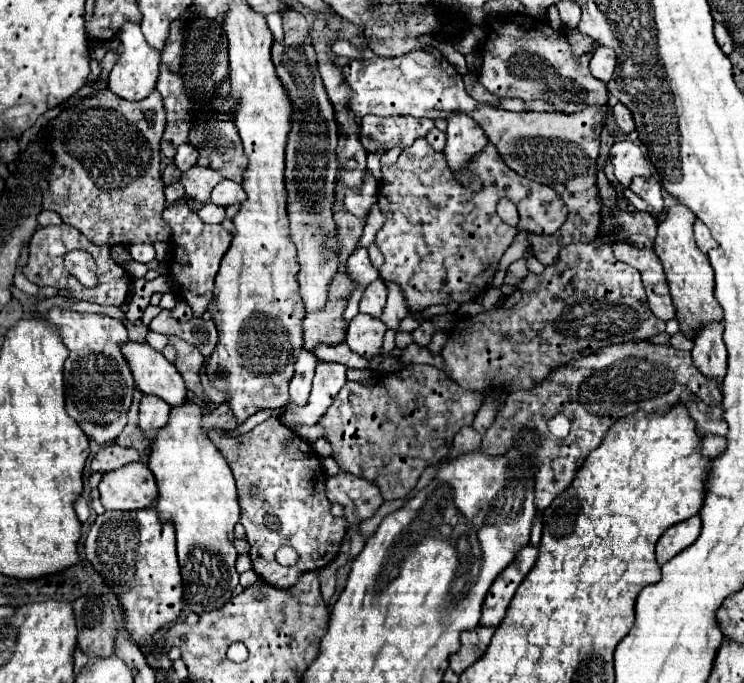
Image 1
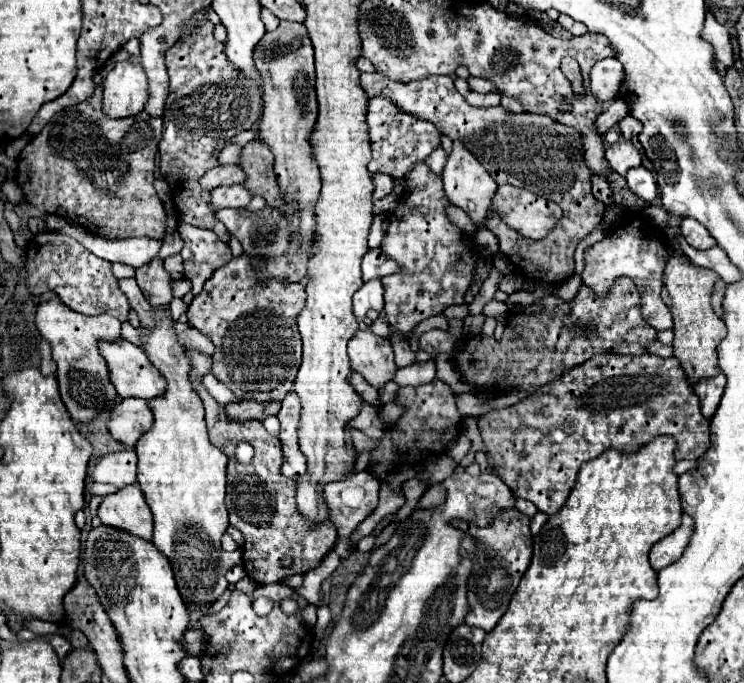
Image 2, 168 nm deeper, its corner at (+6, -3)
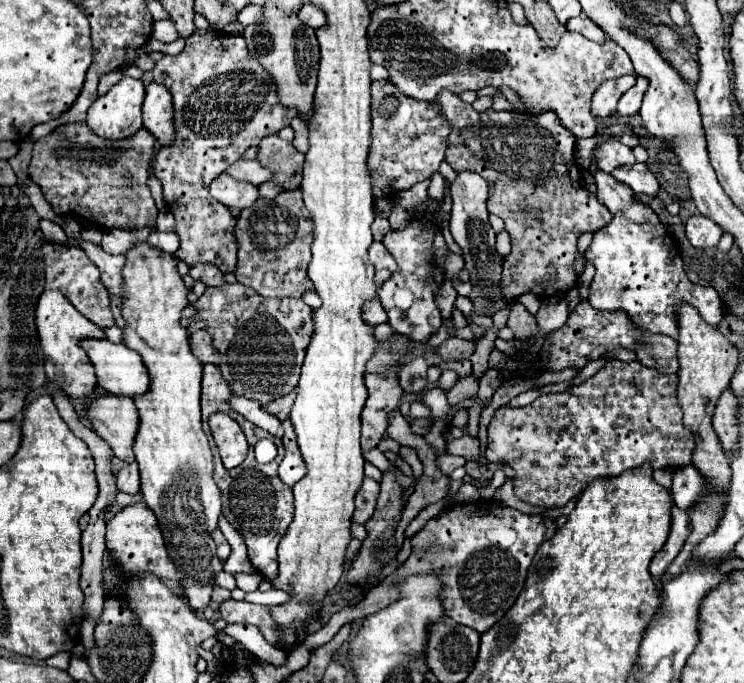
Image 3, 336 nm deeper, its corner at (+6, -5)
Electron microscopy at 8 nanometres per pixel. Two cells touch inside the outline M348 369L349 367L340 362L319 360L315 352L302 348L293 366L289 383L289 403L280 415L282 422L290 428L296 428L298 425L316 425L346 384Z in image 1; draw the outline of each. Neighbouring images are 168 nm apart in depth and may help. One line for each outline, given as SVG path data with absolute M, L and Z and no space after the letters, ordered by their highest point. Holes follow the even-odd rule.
M302 348L293 366L293 375L289 383L289 402L297 406L305 406L311 391L317 363L315 352Z
M319 360L308 402L305 406L289 402L284 407L284 413L280 415L282 422L290 428L296 428L298 425L316 425L346 384L348 369L349 367L340 362Z

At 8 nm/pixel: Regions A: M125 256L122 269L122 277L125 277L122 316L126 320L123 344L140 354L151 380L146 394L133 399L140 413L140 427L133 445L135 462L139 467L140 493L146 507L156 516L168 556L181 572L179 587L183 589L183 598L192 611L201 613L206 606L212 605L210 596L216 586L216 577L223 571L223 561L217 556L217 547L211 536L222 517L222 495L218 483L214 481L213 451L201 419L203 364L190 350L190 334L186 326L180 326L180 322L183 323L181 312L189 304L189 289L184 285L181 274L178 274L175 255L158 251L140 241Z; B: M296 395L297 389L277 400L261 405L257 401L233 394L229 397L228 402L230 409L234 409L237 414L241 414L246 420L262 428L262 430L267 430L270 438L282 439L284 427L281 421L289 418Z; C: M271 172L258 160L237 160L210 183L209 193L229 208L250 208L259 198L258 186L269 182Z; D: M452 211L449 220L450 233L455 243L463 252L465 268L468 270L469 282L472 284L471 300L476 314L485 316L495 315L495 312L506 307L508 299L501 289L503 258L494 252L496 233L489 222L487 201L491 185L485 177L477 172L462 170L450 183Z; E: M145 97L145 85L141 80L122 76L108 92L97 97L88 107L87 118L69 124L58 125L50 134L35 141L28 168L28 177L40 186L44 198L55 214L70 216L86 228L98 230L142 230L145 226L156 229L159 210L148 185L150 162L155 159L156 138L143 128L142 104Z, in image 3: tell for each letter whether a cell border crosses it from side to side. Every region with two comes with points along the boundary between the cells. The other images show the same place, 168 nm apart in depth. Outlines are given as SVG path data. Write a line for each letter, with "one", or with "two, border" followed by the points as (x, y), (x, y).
A: one
B: two, border (260, 407), (271, 412), (280, 421)
C: two, border (225, 172), (231, 177), (249, 181), (257, 186)
D: one
E: two, border (85, 120), (92, 130), (108, 138), (127, 136), (142, 127)

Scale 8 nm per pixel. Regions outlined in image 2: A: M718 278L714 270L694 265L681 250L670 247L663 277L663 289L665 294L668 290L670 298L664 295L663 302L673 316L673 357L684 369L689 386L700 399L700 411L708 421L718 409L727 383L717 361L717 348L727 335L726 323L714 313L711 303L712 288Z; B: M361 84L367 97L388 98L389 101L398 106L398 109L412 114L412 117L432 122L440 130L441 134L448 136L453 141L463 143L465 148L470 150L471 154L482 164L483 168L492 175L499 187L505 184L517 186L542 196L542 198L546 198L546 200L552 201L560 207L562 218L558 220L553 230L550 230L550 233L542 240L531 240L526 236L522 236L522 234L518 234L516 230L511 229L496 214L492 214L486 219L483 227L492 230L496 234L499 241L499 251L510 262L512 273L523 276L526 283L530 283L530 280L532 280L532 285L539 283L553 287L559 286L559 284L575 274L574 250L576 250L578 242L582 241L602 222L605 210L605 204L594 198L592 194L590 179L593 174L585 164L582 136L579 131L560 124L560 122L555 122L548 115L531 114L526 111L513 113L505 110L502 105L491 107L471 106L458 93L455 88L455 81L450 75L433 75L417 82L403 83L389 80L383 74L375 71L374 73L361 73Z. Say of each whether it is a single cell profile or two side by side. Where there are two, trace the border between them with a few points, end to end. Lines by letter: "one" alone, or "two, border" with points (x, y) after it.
A: two, border (721, 371), (711, 377), (700, 379), (693, 387)
B: one

